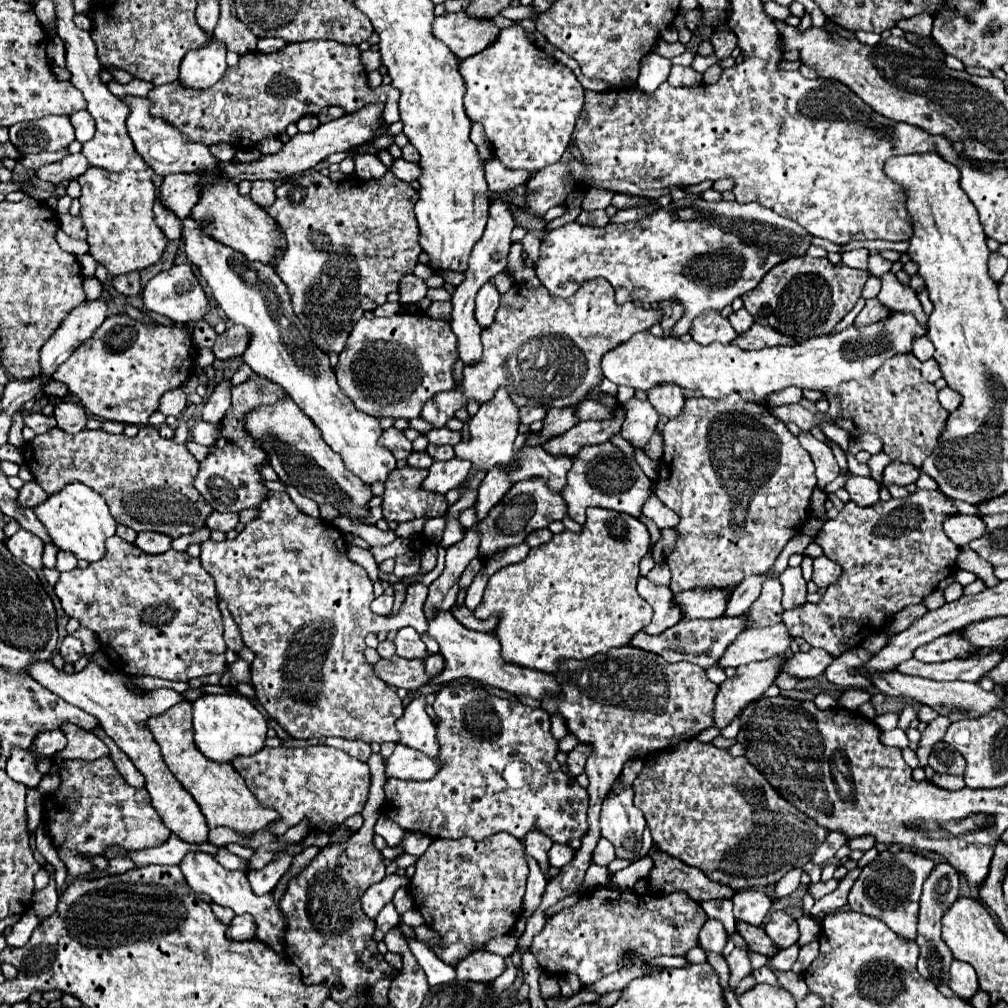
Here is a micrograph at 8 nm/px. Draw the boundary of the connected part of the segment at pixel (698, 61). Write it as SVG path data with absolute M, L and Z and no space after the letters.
M696 54L696 58L694 58L694 62L692 62L692 68L696 70L696 72L706 72L710 66L714 66L714 64L718 64L718 58L712 54L712 56L700 56L700 54Z

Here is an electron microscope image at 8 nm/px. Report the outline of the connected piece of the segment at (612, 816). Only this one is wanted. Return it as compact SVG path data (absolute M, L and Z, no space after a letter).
M618 780L610 786L600 812L602 836L608 838L618 858L632 860L642 848L642 832L646 828L644 814L632 802L632 786L622 786Z

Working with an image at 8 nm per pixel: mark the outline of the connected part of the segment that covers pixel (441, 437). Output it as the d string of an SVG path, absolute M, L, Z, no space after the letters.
M434 428L426 436L428 436L430 444L450 444L450 446L456 446L460 442L460 432L454 432L454 430L448 430L448 428Z

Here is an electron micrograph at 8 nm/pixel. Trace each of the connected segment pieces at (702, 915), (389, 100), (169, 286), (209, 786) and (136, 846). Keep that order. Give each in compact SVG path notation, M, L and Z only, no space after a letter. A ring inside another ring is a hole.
M612 886L596 888L590 894L584 894L578 904L572 908L562 908L558 914L550 916L546 926L534 936L530 952L536 956L542 970L552 974L564 974L564 972L576 972L584 986L594 984L596 980L604 978L606 974L612 974L620 970L624 964L642 964L642 958L658 958L658 956L684 956L686 950L696 946L696 934L700 932L700 926L706 922L706 912L698 902L688 898L684 892L674 892L668 896L642 896L632 890L616 890ZM626 950L636 952L636 960L626 960Z
M310 40L310 42L288 44L272 54L250 52L240 58L238 66L228 68L226 74L206 90L192 90L182 86L180 82L170 82L170 84L154 86L146 98L152 102L150 114L154 118L162 118L164 122L178 128L188 140L202 142L206 146L226 142L236 148L248 148L266 136L280 136L288 124L298 122L302 116L316 116L322 108L328 106L340 106L346 114L350 114L368 104L384 104L384 112L380 116L380 130L376 132L374 138L386 134L388 126L400 120L398 114L400 90L384 84L378 88L370 88L366 82L366 70L360 64L358 46L340 44L336 40Z
M176 264L170 270L164 270L160 274L156 274L148 286L142 292L144 298L144 306L160 316L166 316L174 322L186 324L186 322L200 322L206 312L208 312L208 296L202 290L200 282L196 280L192 268L188 264Z
M188 700L180 702L180 706L174 706L162 716L150 718L148 728L160 744L164 762L168 764L170 772L178 778L182 788L192 794L210 830L216 826L226 826L244 838L252 838L256 832L268 832L268 824L280 820L276 810L256 800L256 796L248 790L244 778L232 766L216 766L216 762L208 762L208 758L198 754L192 730L192 704Z
M108 756L94 762L58 758L50 766L50 774L54 772L60 774L60 786L42 800L44 826L68 876L76 878L94 872L96 866L90 858L104 856L110 846L134 852L160 846L168 840L170 830L156 818L156 810L148 802L148 792L128 786Z

